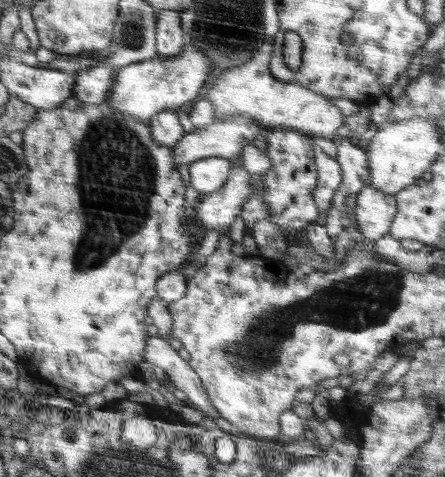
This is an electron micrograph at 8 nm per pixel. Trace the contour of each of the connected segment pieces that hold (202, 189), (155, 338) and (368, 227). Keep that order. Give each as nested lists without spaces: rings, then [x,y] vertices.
[[[212,156],[192,162],[190,184],[201,196],[216,192],[227,182],[233,161]]]
[[[158,334],[148,336],[146,348],[144,348],[146,362],[150,362],[158,368],[162,368],[170,382],[188,397],[188,402],[194,408],[201,410],[205,417],[216,420],[220,414],[214,410],[214,406],[208,400],[201,378],[196,371],[178,355],[178,351],[170,346],[167,339]]]
[[[366,186],[358,195],[356,220],[352,224],[360,227],[366,243],[373,243],[389,232],[392,220],[398,213],[394,194]]]

